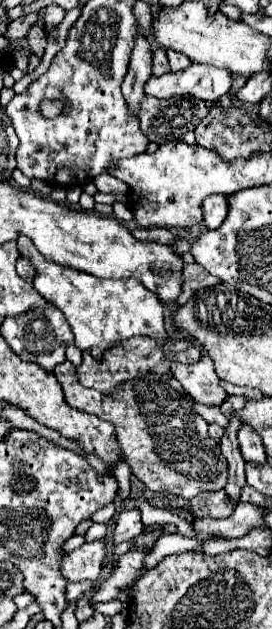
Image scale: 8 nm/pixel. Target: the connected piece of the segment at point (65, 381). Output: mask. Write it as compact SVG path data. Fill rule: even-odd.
M70 361L56 365L54 375L64 389L66 403L70 407L84 411L84 413L92 413L116 427L116 437L118 437L118 445L124 453L124 459L130 465L132 473L144 483L146 489L150 489L154 493L162 493L162 495L184 497L184 499L192 499L204 491L224 489L224 485L228 481L228 461L220 453L220 445L214 439L210 439L208 423L200 415L196 415L196 411L194 411L196 401L192 401L192 397L178 385L176 379L138 377L138 381L128 381L126 385L120 385L114 395L106 397L102 393L96 393L94 389L82 387L76 377L76 367Z

